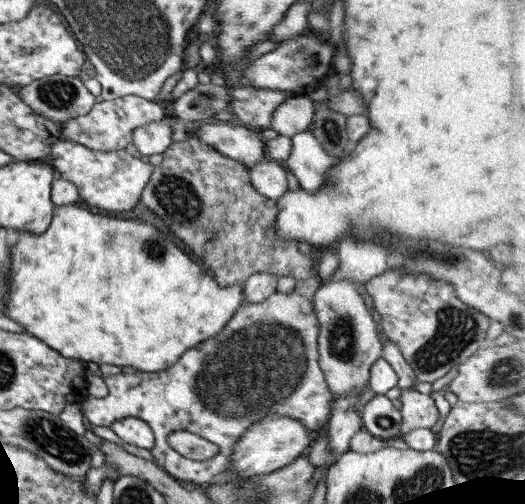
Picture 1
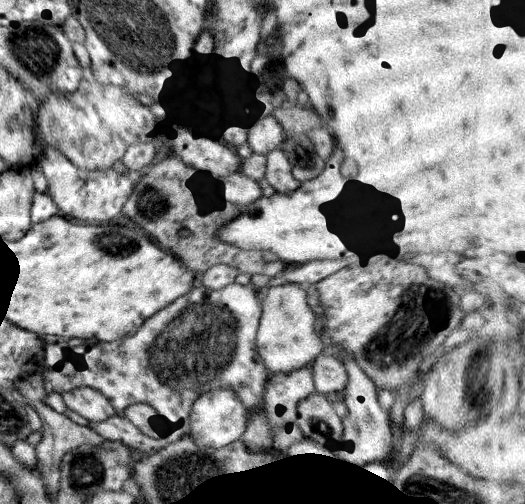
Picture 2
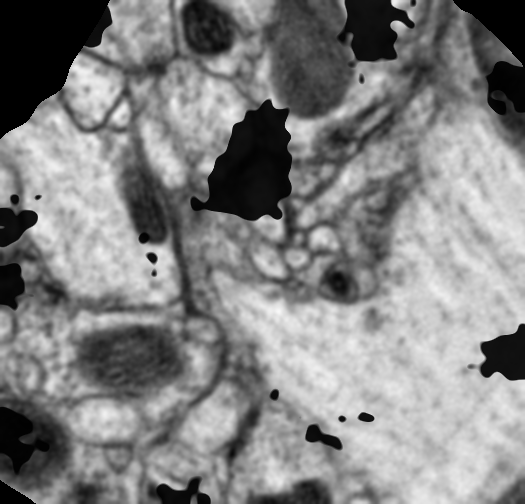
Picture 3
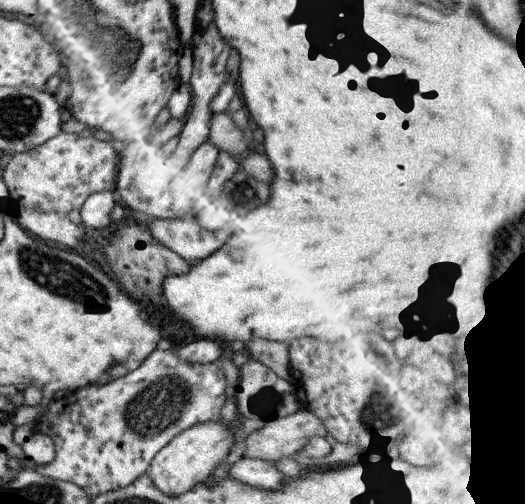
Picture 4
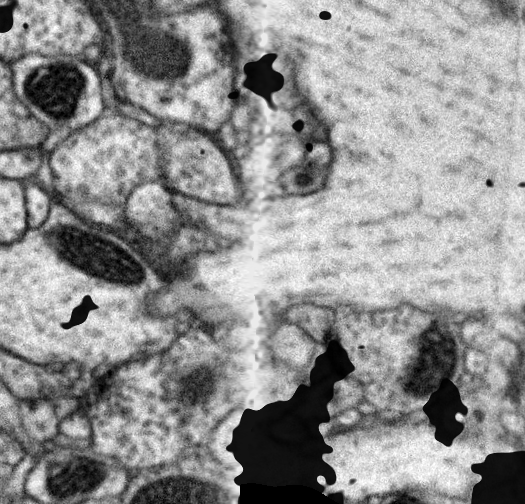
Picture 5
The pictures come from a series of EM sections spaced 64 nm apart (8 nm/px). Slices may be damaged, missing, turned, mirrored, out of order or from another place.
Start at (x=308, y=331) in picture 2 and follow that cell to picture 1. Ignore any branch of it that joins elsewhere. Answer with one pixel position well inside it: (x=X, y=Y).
(x=351, y=339)

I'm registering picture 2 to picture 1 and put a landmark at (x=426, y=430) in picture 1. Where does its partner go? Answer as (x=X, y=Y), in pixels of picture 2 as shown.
(x=379, y=460)

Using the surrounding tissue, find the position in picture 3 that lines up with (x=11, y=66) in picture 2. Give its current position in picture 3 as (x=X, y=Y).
(x=177, y=20)

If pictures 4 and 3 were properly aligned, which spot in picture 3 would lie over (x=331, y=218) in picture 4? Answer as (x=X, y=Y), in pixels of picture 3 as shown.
(x=380, y=342)

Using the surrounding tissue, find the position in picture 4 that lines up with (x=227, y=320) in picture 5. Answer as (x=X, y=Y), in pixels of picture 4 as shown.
(x=193, y=342)

